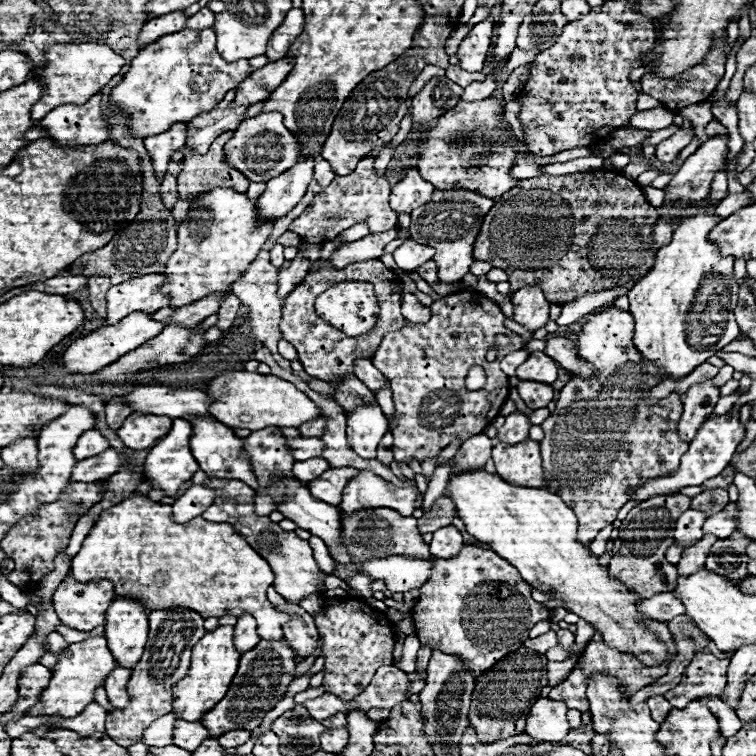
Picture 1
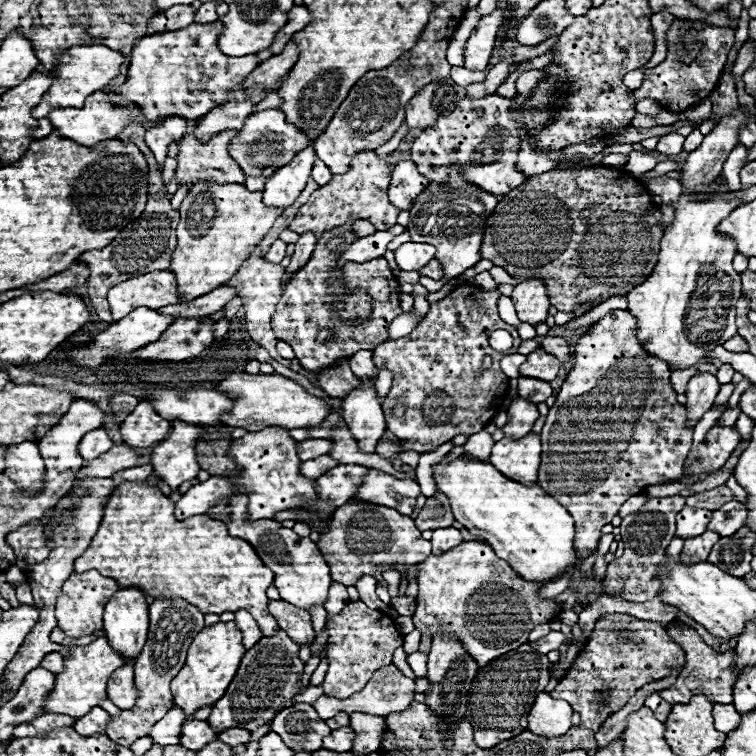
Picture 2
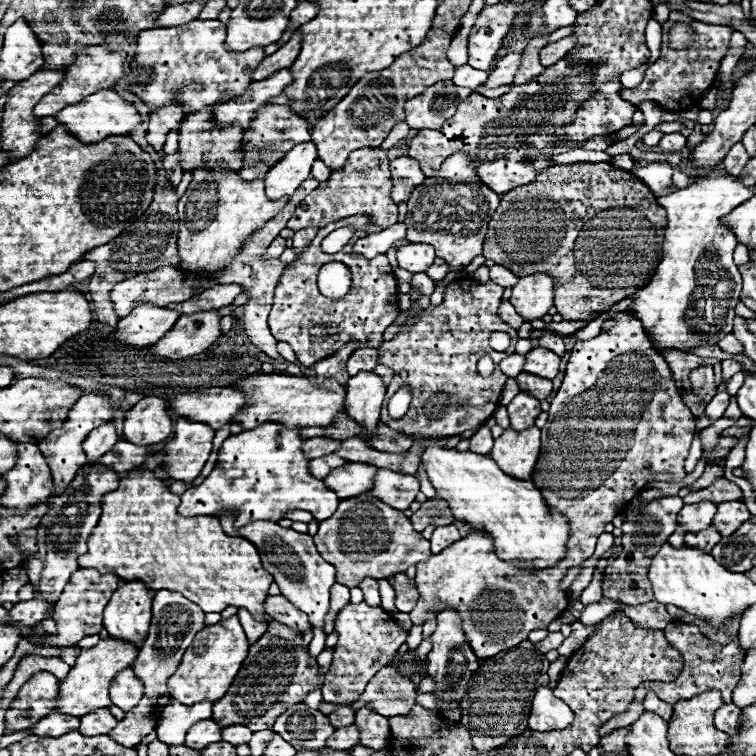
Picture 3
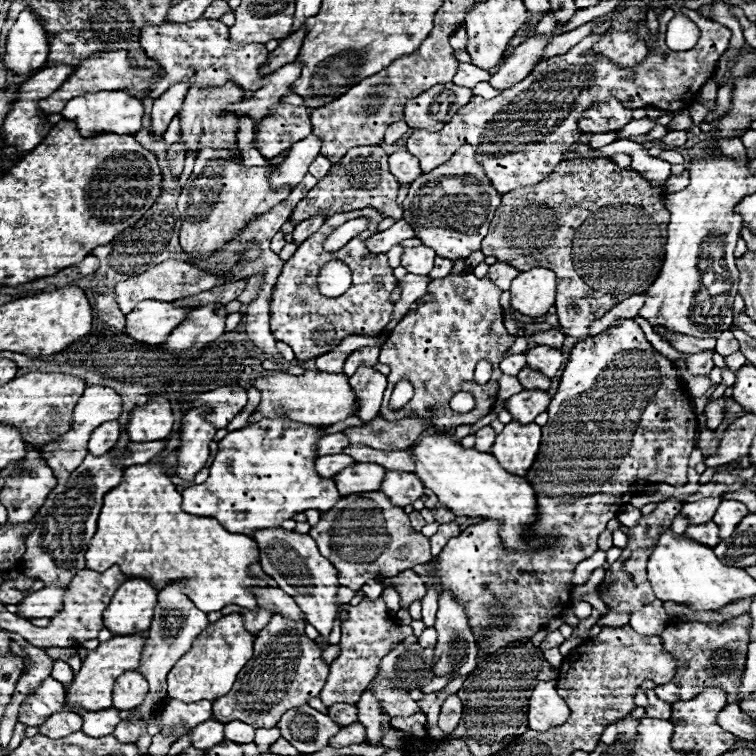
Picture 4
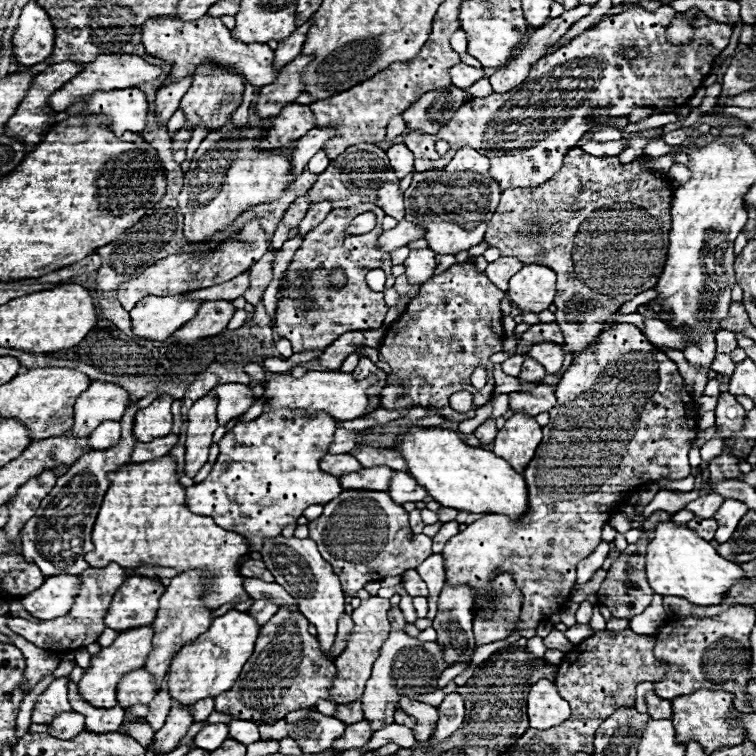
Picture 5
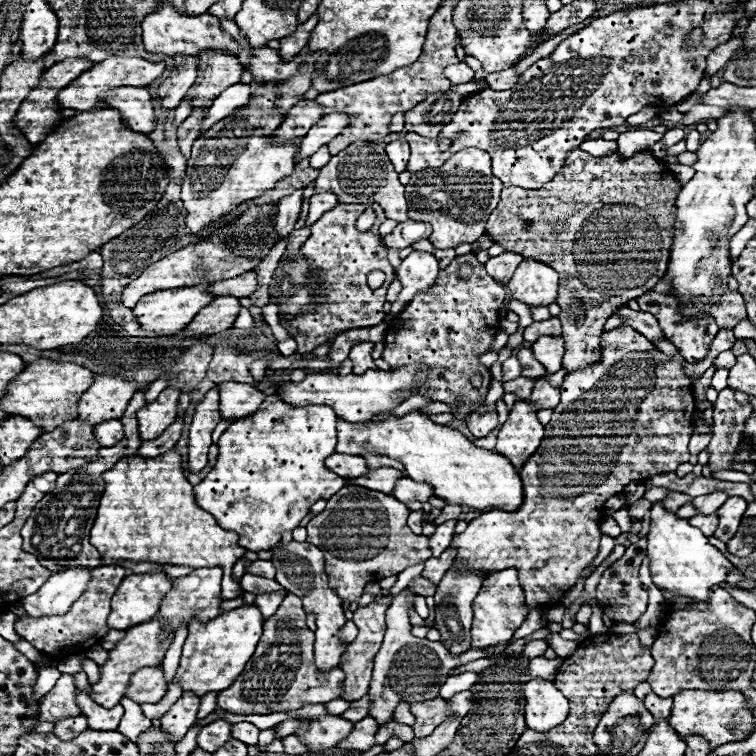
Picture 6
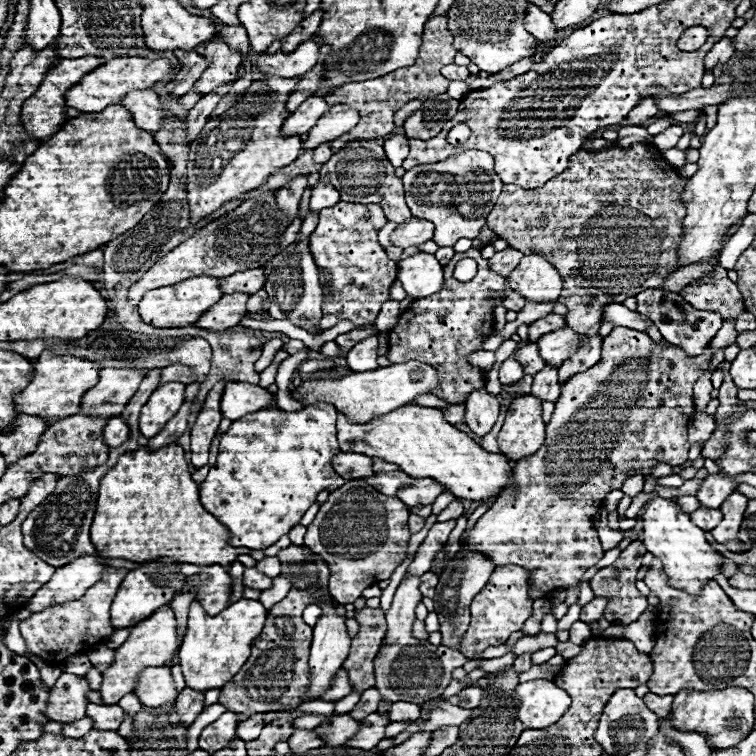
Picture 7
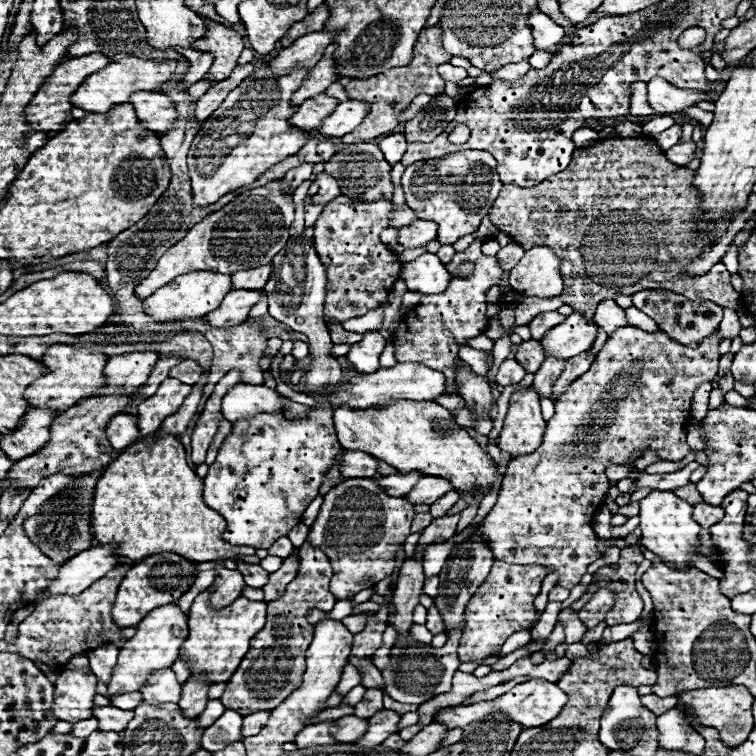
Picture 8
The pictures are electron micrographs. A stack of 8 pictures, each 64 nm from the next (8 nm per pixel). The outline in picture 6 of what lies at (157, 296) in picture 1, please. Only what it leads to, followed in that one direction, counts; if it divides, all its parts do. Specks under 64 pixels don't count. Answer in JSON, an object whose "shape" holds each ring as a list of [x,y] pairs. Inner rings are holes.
{"shape":[[[252,206],[244,216],[236,222],[218,228],[212,236],[190,244],[178,252],[168,254],[166,258],[150,264],[134,282],[130,282],[122,290],[122,304],[126,308],[134,308],[136,302],[144,294],[152,294],[152,290],[172,290],[176,286],[196,286],[196,282],[222,282],[224,278],[236,278],[236,274],[244,274],[254,270],[262,258],[276,244],[274,222],[270,222],[272,206]]]}

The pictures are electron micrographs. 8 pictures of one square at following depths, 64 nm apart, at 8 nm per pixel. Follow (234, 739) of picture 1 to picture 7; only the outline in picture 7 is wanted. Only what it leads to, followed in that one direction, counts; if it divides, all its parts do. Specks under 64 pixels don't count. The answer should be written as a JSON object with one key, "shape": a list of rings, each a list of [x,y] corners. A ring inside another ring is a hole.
{"shape":[[[246,720],[236,726],[236,738],[244,740],[244,742],[252,742],[252,738],[258,738],[260,730],[262,730],[260,720]]]}

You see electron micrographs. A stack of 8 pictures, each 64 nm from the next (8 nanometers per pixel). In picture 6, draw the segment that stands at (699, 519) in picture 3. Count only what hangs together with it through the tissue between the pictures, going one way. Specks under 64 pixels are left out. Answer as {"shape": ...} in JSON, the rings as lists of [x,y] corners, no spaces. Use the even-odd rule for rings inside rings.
{"shape":[[[712,492],[706,496],[698,496],[692,500],[692,506],[698,510],[698,514],[714,514],[728,496],[724,492]]]}

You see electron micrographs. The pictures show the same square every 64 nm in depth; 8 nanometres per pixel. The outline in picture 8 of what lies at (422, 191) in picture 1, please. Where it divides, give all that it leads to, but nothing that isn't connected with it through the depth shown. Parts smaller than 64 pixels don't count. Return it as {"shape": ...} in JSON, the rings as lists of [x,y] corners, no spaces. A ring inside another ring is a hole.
{"shape":[[[388,134],[388,136],[382,138],[382,142],[380,142],[378,146],[380,146],[380,150],[384,152],[386,160],[388,160],[390,164],[396,164],[396,162],[402,160],[408,142],[406,142],[406,138],[404,138],[402,134]]]}

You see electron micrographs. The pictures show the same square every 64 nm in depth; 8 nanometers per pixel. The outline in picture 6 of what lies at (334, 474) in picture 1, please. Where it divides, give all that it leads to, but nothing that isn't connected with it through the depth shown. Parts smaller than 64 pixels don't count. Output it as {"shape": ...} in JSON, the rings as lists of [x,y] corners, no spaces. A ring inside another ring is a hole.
{"shape":[[[376,468],[376,470],[368,470],[368,474],[360,476],[360,478],[350,478],[348,484],[358,484],[370,490],[380,490],[384,494],[390,494],[396,480],[402,476],[402,472],[394,470],[394,468]]]}

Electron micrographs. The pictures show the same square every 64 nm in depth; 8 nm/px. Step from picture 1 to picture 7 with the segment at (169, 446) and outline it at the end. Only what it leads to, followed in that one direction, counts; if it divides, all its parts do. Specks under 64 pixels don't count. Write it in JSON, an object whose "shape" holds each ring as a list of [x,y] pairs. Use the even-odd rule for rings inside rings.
{"shape":[[[216,382],[214,388],[208,392],[208,398],[204,400],[202,410],[198,412],[198,418],[190,430],[190,464],[194,468],[202,468],[208,462],[208,448],[210,442],[218,430],[218,424],[222,420],[220,412],[220,394],[224,390],[226,382]]]}

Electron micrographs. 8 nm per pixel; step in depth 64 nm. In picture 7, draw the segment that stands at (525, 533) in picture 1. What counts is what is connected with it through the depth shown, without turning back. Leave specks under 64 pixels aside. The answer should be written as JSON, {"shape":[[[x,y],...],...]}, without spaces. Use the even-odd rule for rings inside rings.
{"shape":[[[400,406],[390,414],[376,416],[366,424],[352,424],[338,412],[338,444],[342,452],[356,452],[370,458],[384,458],[398,464],[410,478],[434,478],[456,500],[488,502],[512,484],[510,462],[502,454],[492,454],[480,448],[468,434],[444,422],[442,410],[424,406]]]}

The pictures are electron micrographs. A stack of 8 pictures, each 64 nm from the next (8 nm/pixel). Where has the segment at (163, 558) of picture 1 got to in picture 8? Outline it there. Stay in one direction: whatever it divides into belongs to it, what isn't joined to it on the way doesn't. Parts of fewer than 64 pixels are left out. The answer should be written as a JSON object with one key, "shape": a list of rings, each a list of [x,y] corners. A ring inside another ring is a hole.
{"shape":[[[146,436],[130,444],[114,462],[110,462],[98,480],[94,506],[92,506],[92,530],[98,544],[116,544],[116,554],[126,556],[130,560],[144,560],[148,554],[158,554],[164,550],[172,550],[174,554],[184,554],[184,558],[192,558],[192,562],[216,562],[236,558],[240,554],[254,554],[254,548],[248,546],[232,546],[222,540],[222,532],[226,530],[224,518],[210,510],[202,500],[202,480],[186,462],[184,446],[174,436],[164,436],[162,440],[154,436]]]}

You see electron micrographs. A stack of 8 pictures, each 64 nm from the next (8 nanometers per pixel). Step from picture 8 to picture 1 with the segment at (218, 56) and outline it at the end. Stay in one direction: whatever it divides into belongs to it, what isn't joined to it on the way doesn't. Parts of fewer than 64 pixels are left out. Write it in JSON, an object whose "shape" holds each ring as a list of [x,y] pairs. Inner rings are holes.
{"shape":[[[232,132],[218,136],[204,156],[192,150],[184,152],[184,162],[180,164],[182,172],[178,174],[178,192],[182,200],[192,202],[192,196],[196,198],[196,194],[214,190],[216,186],[228,186],[242,194],[248,190],[250,182],[224,160],[224,144],[228,138],[232,138]]]}

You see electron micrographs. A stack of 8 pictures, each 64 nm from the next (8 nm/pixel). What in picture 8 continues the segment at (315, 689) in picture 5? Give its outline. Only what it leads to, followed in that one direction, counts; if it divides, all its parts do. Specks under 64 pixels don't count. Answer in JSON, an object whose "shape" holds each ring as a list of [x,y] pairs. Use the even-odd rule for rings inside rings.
{"shape":[[[308,542],[298,548],[302,558],[302,566],[298,576],[288,584],[284,596],[274,602],[268,602],[268,620],[266,626],[252,638],[252,650],[268,650],[268,652],[248,652],[242,660],[238,672],[226,684],[222,694],[222,702],[228,710],[236,710],[242,716],[248,716],[256,710],[274,710],[300,686],[302,674],[306,668],[306,650],[314,636],[314,626],[306,622],[306,612],[310,608],[320,608],[330,612],[336,604],[334,594],[328,590],[332,578],[332,566],[326,554]],[[348,664],[348,670],[344,670],[342,680],[338,684],[338,694],[342,694],[342,696],[348,694],[356,684],[360,684],[360,674],[358,674],[358,670],[352,664]]]}

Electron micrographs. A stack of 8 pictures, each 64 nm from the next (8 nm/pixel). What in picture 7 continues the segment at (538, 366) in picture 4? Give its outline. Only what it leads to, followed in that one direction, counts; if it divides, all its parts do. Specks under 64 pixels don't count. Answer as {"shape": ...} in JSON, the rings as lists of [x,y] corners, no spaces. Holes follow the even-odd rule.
{"shape":[[[564,326],[562,330],[556,330],[552,334],[544,334],[544,338],[540,338],[538,344],[538,354],[540,358],[544,358],[546,364],[550,366],[560,366],[562,360],[566,360],[578,346],[578,334],[572,332],[568,326]]]}

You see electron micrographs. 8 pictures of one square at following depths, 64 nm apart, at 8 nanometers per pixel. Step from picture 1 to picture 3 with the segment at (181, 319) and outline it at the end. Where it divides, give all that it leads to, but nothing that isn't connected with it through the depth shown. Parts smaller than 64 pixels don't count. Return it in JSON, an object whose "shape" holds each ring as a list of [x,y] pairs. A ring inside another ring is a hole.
{"shape":[[[216,284],[210,290],[204,290],[202,294],[186,300],[186,302],[178,302],[172,304],[170,310],[180,310],[180,314],[192,314],[192,312],[200,312],[200,310],[220,310],[222,306],[232,304],[232,300],[242,292],[242,286],[236,284]]]}

